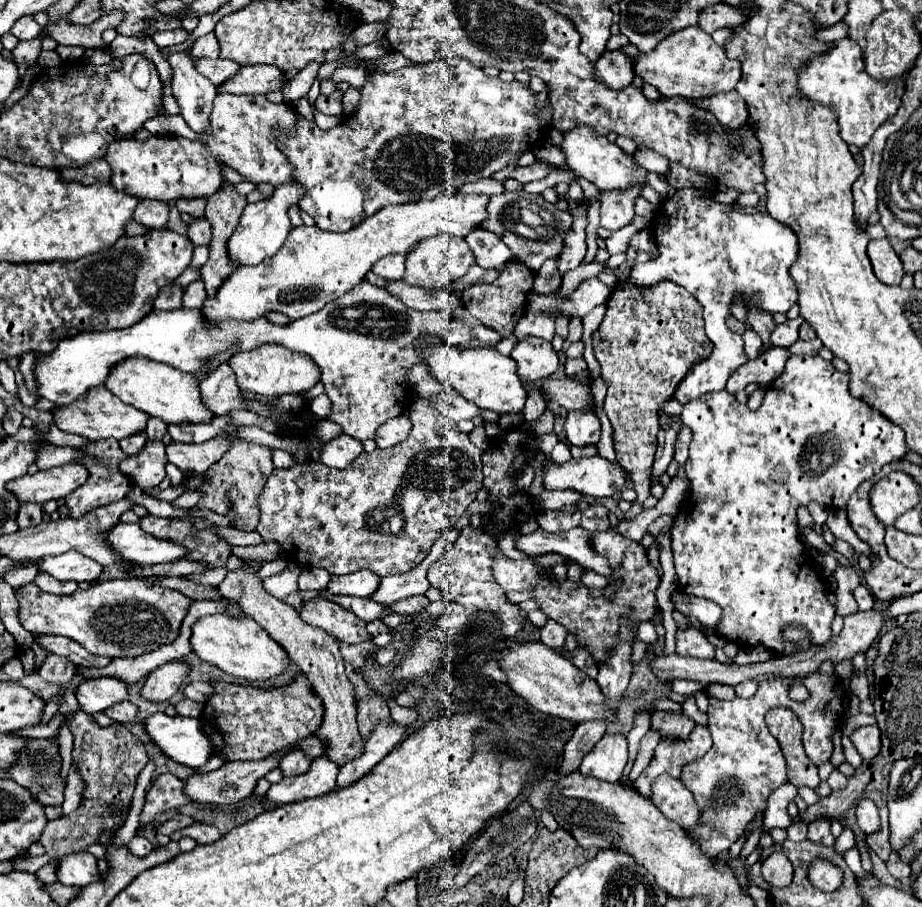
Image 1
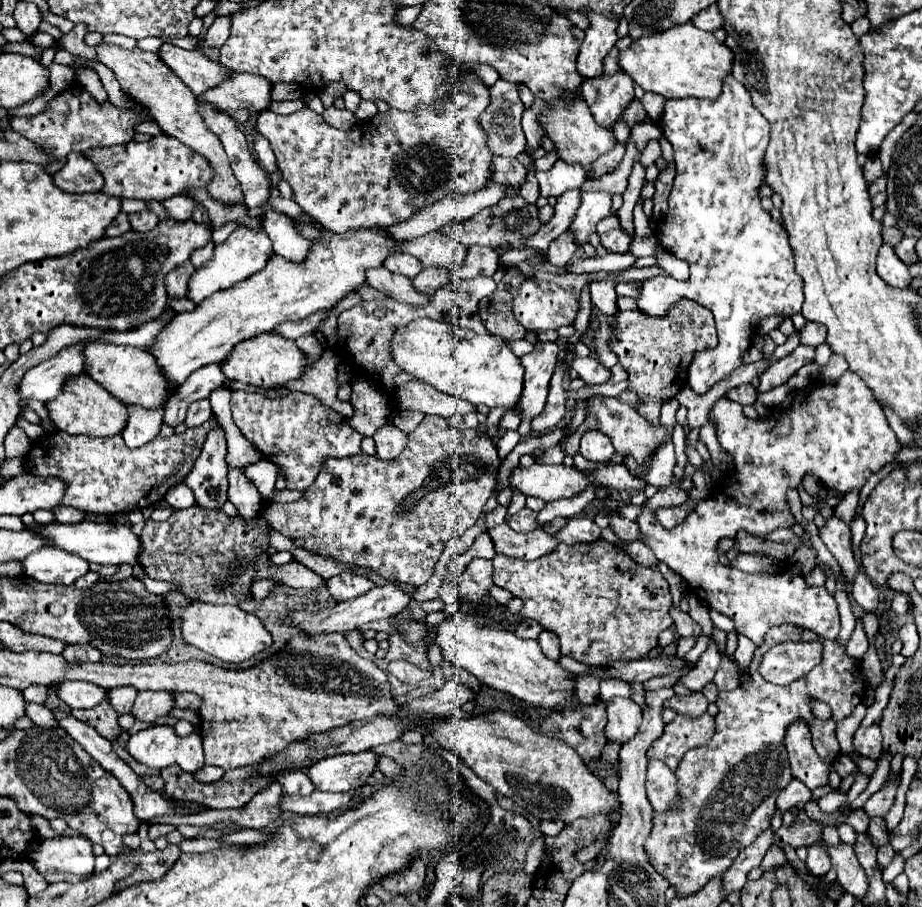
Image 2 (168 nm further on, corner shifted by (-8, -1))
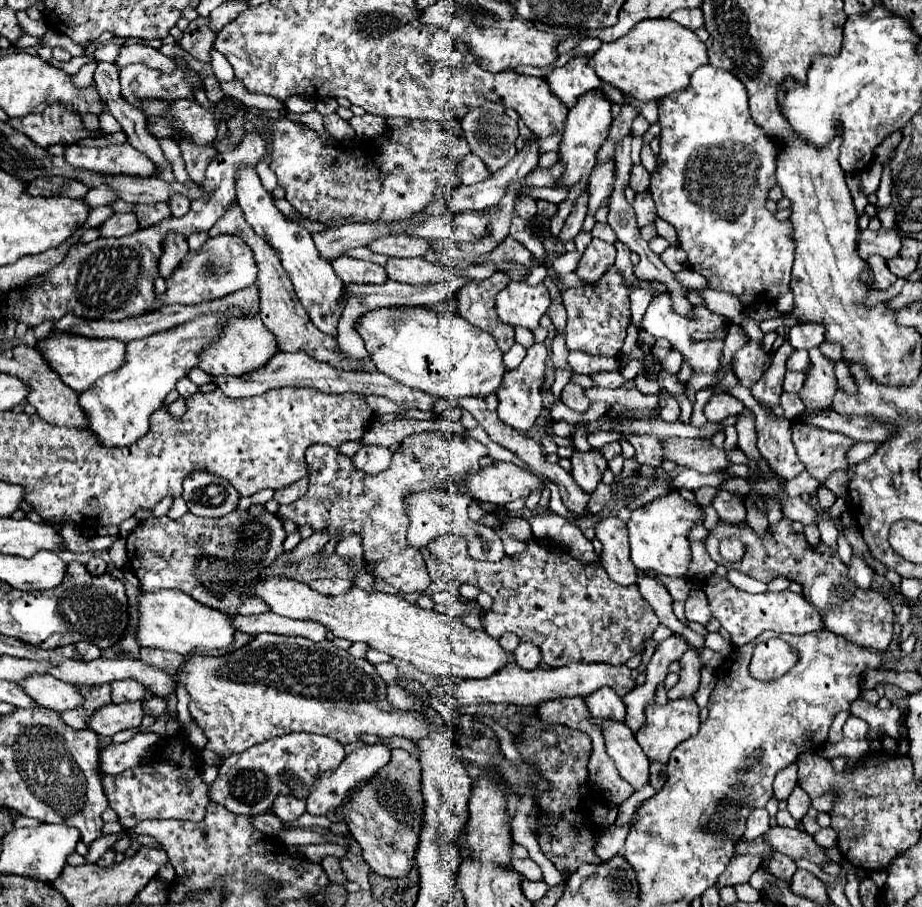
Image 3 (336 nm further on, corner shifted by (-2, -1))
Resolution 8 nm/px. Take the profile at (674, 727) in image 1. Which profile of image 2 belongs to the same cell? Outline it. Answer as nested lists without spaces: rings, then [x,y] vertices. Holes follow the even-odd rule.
[[[693,692],[693,696],[673,696],[665,702],[665,708],[673,708],[677,714],[687,714],[691,718],[699,718],[707,712],[707,698],[701,692]]]

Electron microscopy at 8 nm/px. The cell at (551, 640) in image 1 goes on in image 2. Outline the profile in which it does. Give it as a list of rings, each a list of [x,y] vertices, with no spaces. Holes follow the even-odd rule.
[[[543,630],[541,636],[537,638],[537,642],[539,642],[539,646],[541,646],[541,650],[543,650],[543,654],[545,654],[547,658],[557,660],[557,658],[561,656],[559,638],[555,638],[555,634],[551,634],[551,630]]]

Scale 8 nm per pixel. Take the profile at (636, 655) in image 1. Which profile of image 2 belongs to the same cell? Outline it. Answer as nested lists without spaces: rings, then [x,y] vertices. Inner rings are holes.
[[[605,540],[581,542],[573,546],[561,544],[555,552],[531,562],[507,558],[505,554],[495,554],[493,582],[523,600],[525,608],[523,612],[519,612],[521,618],[533,618],[543,628],[553,630],[559,636],[561,652],[565,656],[591,666],[645,658],[657,646],[659,632],[667,630],[673,624],[669,616],[669,610],[673,606],[669,584],[661,576],[661,572],[637,564],[623,548]]]

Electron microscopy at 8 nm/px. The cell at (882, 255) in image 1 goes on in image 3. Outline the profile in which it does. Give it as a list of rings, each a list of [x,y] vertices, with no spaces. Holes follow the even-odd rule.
[[[871,256],[867,262],[869,262],[871,274],[869,274],[869,270],[865,270],[865,274],[861,274],[861,282],[871,284],[871,288],[877,288],[877,290],[883,290],[883,288],[889,288],[891,284],[895,284],[897,278],[889,272],[885,258]]]

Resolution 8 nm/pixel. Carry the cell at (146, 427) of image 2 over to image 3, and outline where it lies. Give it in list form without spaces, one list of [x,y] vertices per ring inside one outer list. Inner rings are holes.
[[[229,310],[227,314],[197,316],[191,322],[145,336],[127,344],[125,364],[113,374],[99,378],[89,390],[79,394],[79,406],[87,416],[87,430],[103,442],[103,446],[129,446],[149,430],[149,418],[155,410],[163,406],[165,396],[175,390],[175,382],[199,364],[199,352],[219,336],[221,326],[227,318],[241,316],[239,310]]]

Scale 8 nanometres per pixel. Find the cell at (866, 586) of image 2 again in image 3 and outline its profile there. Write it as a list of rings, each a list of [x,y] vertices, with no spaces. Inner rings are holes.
[[[853,556],[853,558],[851,558],[849,576],[851,576],[851,580],[853,580],[857,586],[861,586],[863,590],[867,590],[867,588],[871,586],[873,574],[875,574],[875,570],[873,570],[863,558],[859,558],[859,556]]]

